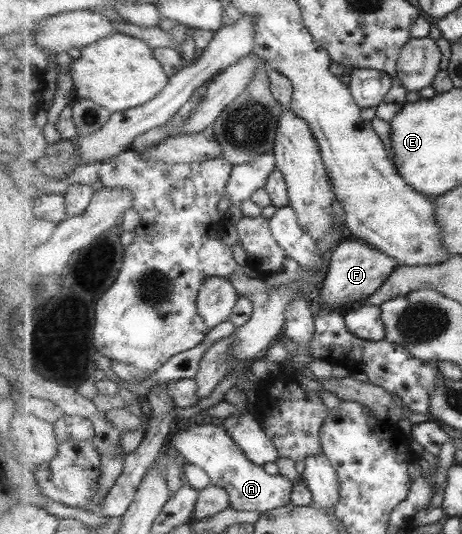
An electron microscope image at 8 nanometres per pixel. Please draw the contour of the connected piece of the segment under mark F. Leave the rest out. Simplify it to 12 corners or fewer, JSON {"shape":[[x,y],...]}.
{"shape":[[367,243],[332,251],[321,304],[375,294],[399,264]]}

